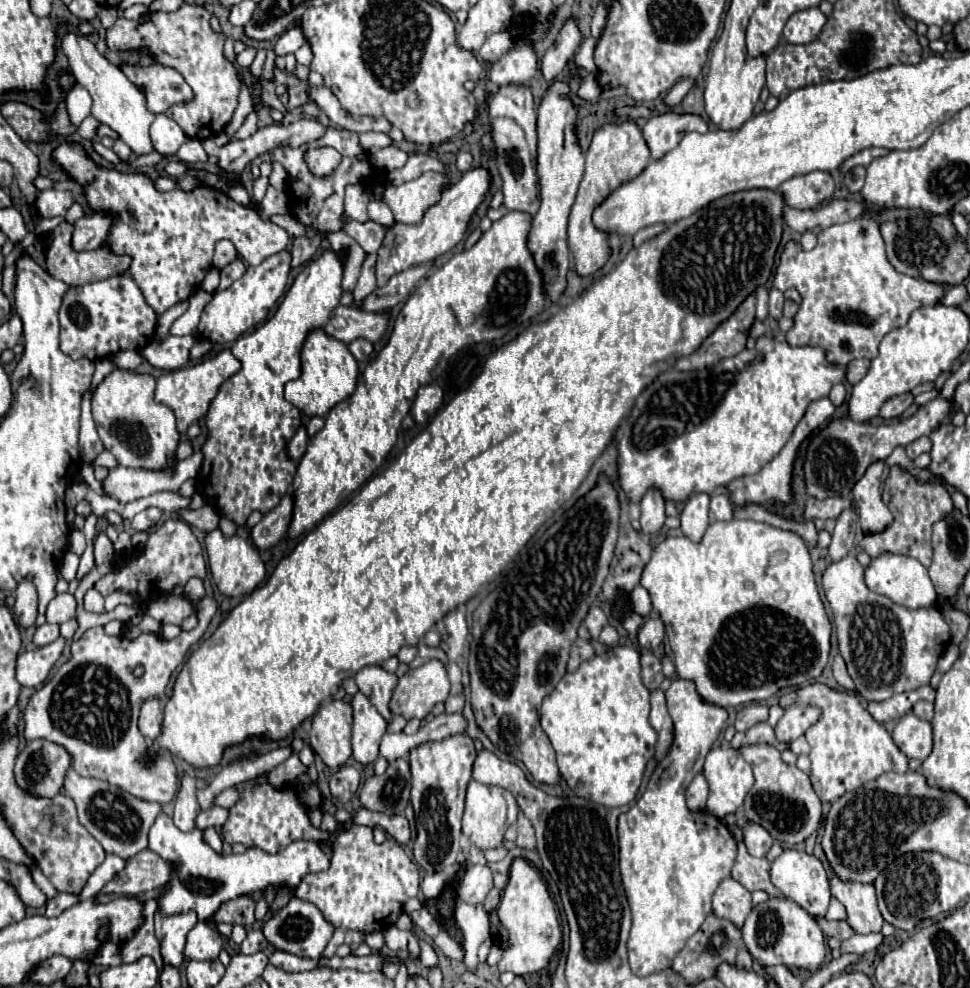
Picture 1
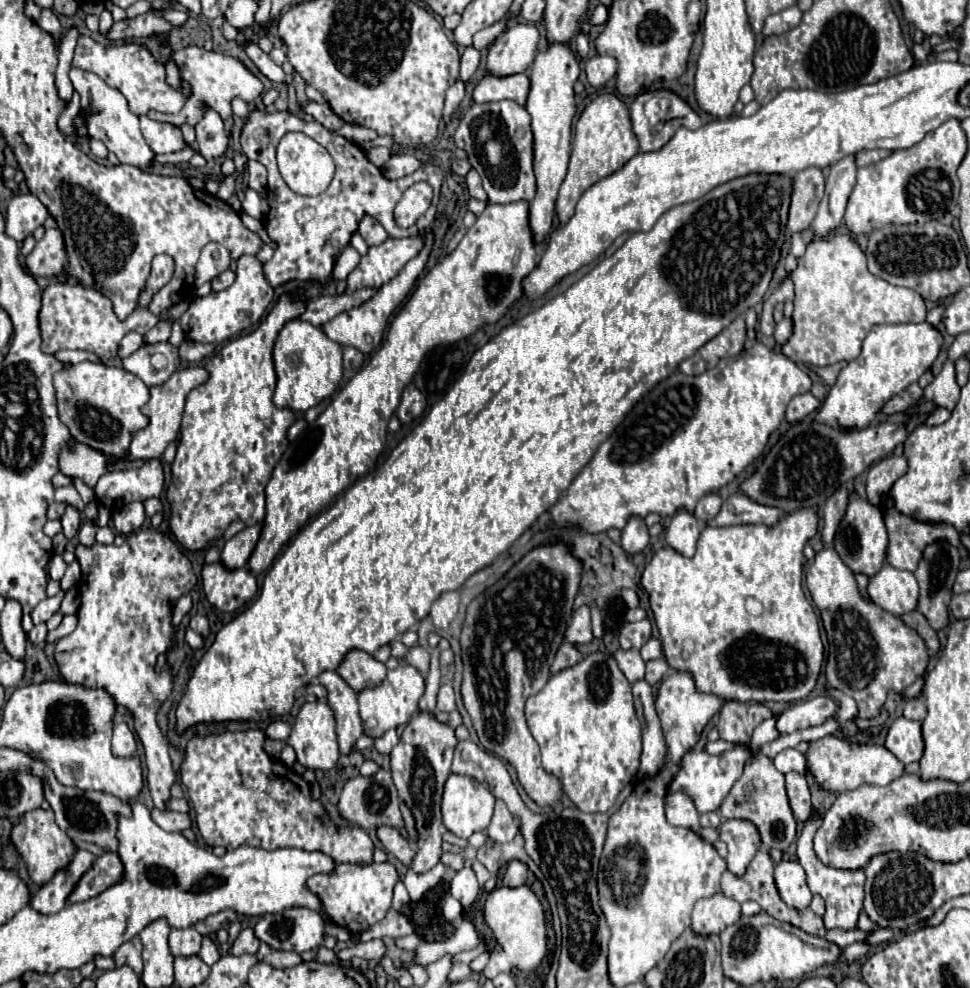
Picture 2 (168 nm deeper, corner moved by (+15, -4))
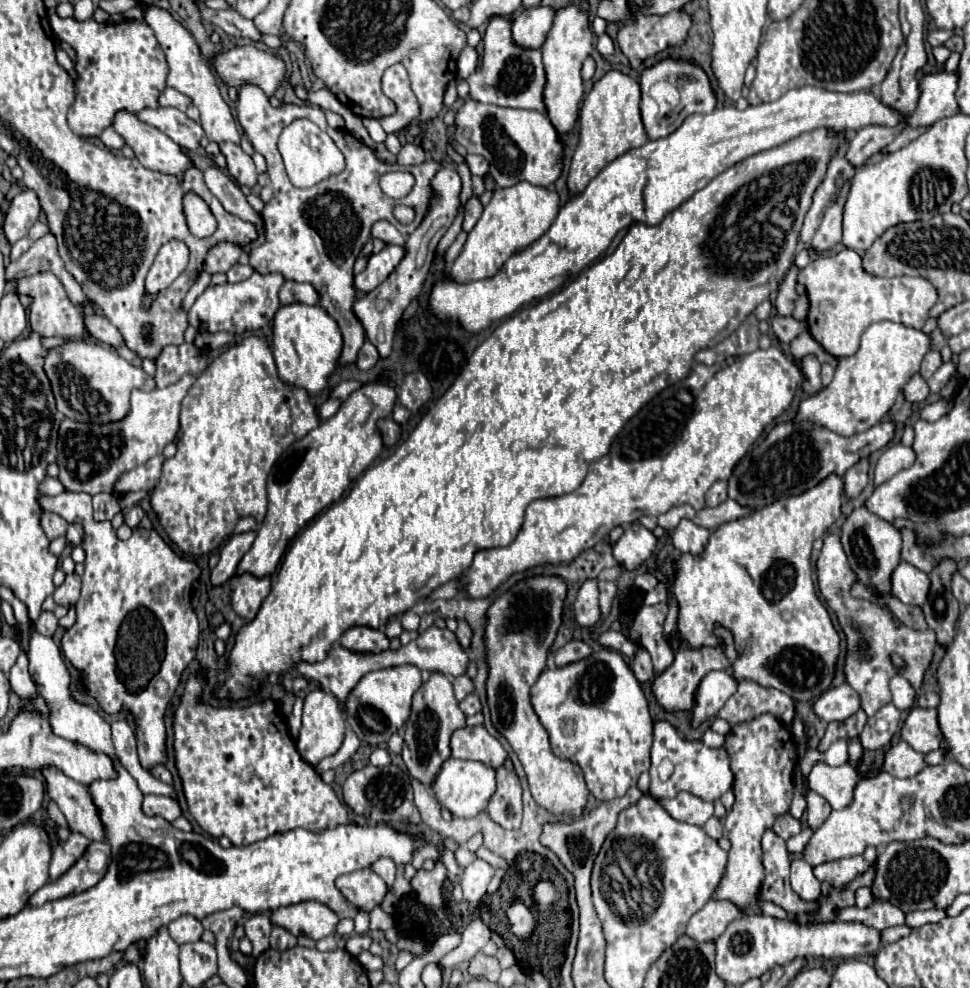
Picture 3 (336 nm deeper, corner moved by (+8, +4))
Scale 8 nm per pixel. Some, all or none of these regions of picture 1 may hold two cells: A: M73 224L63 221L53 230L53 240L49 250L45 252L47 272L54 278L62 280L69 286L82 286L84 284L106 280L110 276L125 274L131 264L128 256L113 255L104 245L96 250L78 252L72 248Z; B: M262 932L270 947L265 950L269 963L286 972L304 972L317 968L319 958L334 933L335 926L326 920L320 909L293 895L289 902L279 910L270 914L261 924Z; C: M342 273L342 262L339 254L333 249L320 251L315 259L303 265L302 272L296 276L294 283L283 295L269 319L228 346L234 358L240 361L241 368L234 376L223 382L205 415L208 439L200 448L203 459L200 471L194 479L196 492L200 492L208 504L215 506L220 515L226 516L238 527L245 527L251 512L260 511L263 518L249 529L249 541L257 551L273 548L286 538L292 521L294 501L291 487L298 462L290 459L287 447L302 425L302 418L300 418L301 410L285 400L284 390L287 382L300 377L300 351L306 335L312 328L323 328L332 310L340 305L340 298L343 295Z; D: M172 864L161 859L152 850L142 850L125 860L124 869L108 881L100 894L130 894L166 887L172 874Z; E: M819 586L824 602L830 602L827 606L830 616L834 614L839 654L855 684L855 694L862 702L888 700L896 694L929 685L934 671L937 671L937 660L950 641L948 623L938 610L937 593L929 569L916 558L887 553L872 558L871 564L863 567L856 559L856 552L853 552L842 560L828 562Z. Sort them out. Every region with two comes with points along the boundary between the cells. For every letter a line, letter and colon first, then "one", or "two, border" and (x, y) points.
A: one
B: two, border (271, 945), (295, 955), (318, 959)
C: two, border (290, 493), (284, 495), (271, 510), (263, 515)
D: one
E: two, border (865, 567), (864, 582), (872, 591), (886, 595), (895, 603), (909, 609), (936, 607)

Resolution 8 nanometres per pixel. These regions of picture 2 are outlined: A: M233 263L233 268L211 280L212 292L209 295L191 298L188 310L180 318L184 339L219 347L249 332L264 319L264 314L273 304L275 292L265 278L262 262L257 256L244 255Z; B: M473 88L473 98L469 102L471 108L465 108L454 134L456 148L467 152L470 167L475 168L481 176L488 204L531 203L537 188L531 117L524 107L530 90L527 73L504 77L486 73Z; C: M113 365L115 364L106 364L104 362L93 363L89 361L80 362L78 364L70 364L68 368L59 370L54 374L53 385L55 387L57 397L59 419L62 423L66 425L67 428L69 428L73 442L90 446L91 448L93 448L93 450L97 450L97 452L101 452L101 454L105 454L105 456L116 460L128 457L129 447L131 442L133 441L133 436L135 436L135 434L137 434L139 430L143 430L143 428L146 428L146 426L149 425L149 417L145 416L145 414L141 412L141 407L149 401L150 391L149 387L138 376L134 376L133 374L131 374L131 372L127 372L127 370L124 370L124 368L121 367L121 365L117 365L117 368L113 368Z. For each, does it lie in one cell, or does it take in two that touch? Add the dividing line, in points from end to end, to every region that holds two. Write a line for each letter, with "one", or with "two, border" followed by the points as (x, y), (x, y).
A: two, border (233, 267), (234, 280), (224, 289), (212, 291)
B: two, border (471, 102), (480, 103), (506, 98), (523, 106)
C: one

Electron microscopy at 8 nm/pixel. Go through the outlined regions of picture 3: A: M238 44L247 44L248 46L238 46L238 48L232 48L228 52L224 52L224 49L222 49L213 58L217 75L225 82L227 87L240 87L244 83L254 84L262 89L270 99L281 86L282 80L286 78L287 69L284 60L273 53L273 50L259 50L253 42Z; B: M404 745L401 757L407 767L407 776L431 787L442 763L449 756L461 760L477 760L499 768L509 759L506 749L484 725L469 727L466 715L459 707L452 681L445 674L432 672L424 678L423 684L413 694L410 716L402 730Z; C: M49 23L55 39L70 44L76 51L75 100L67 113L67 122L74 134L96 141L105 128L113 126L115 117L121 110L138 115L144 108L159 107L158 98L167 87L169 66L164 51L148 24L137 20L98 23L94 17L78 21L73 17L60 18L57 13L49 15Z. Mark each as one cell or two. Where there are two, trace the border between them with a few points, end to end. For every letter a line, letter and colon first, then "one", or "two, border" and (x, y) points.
A: one
B: two, border (466, 726), (458, 727), (451, 734), (449, 740), (451, 754)
C: one

